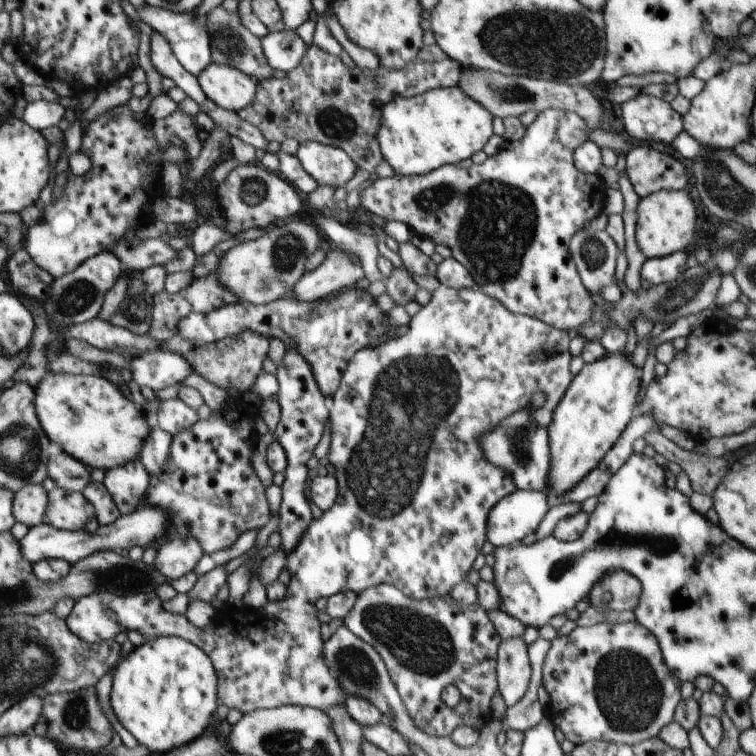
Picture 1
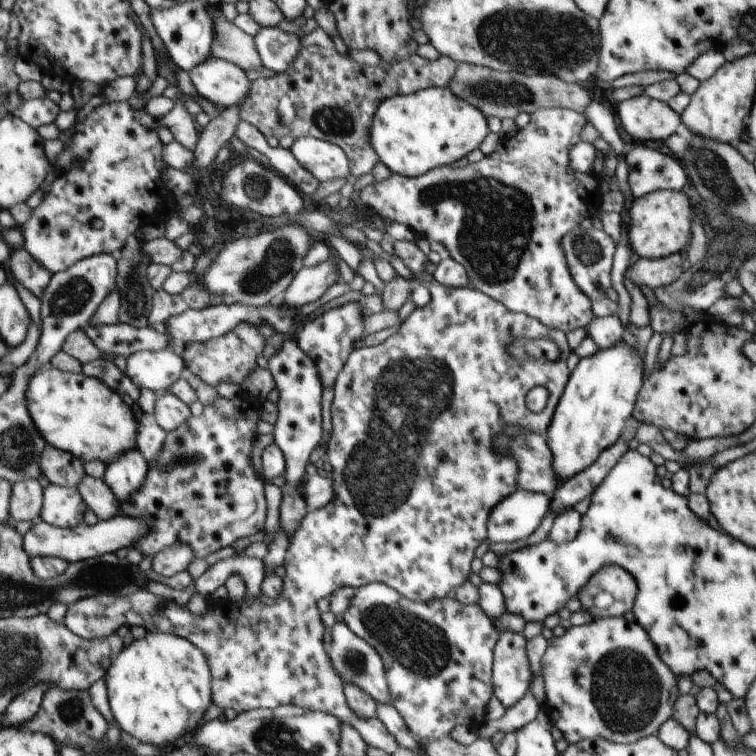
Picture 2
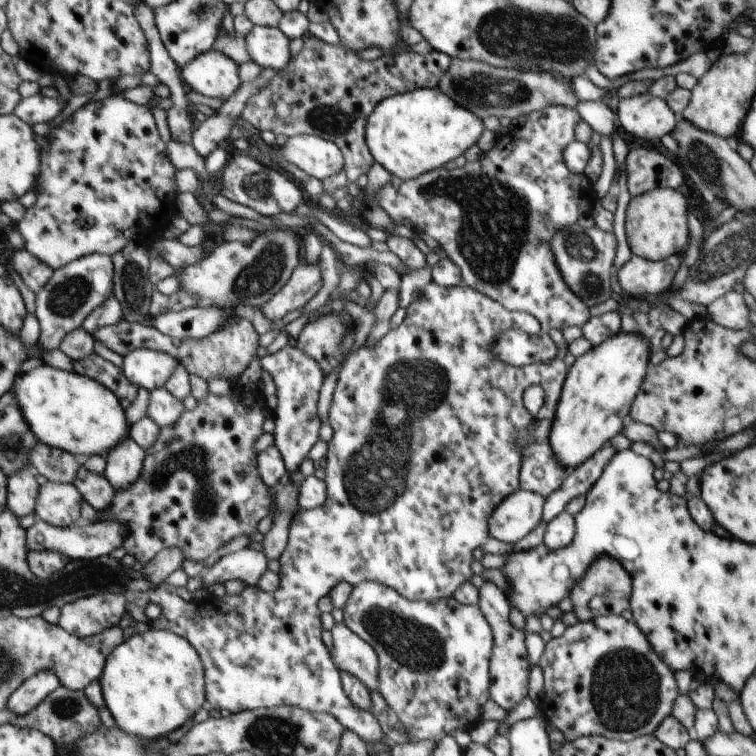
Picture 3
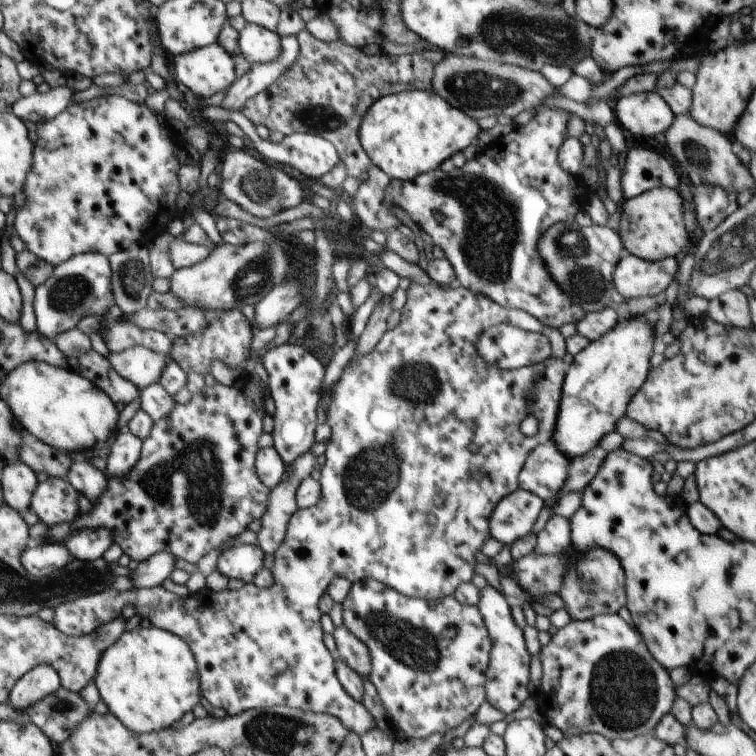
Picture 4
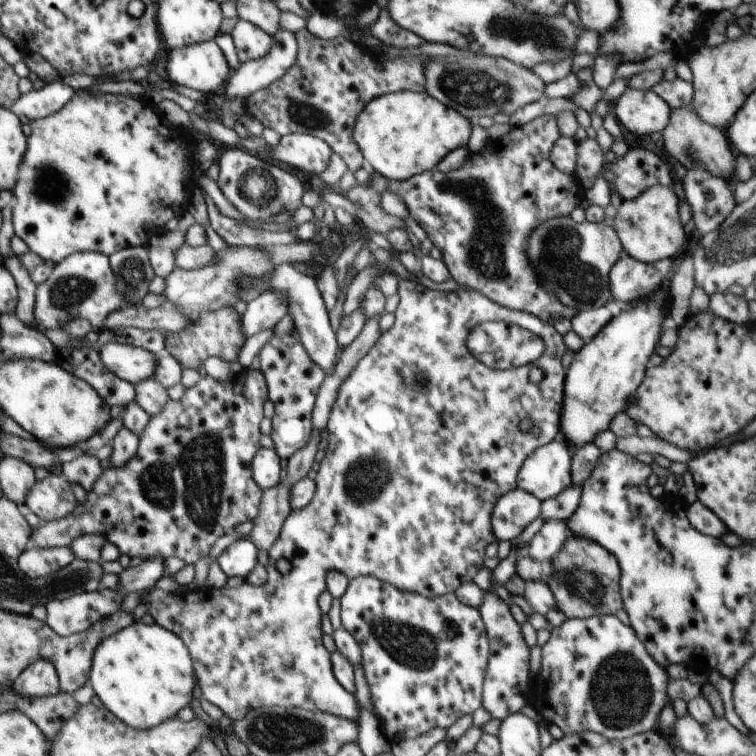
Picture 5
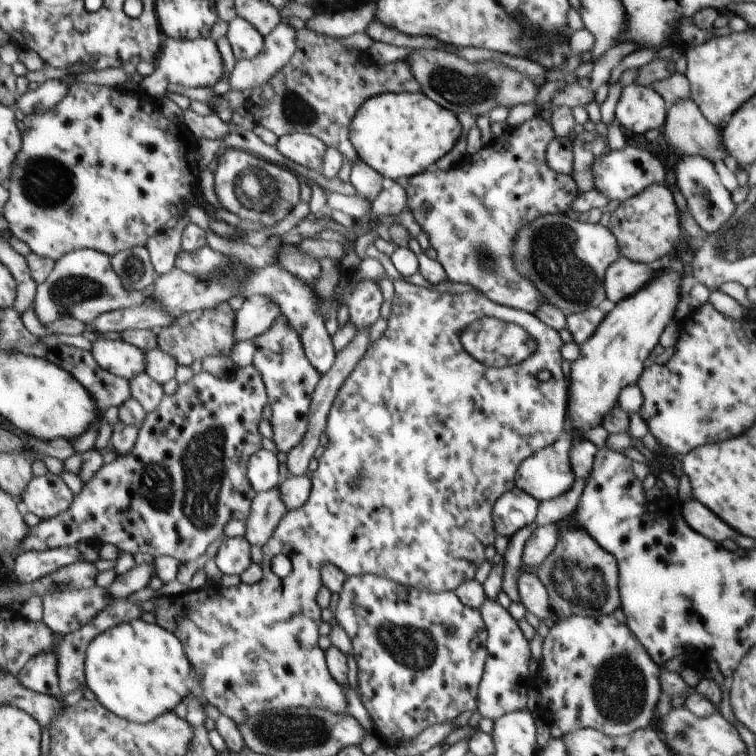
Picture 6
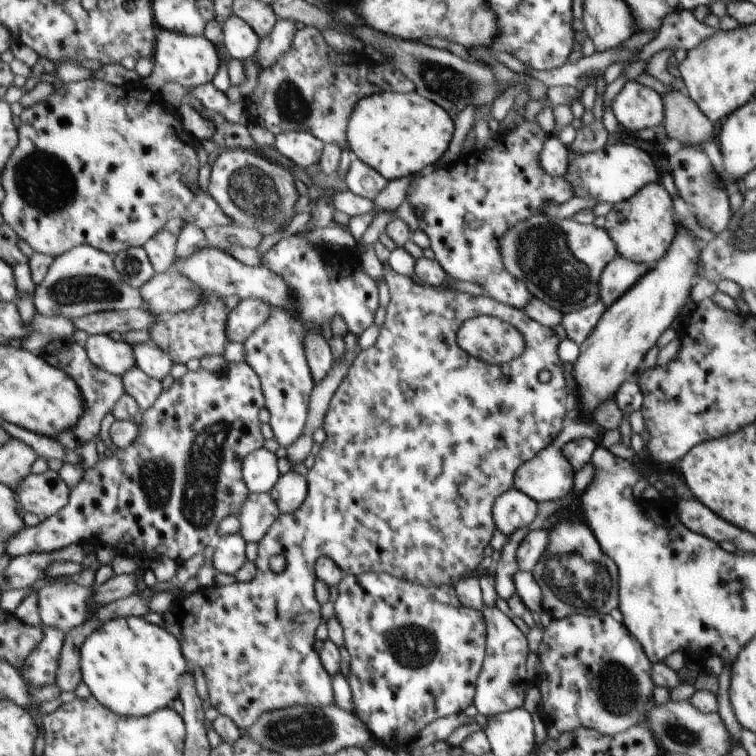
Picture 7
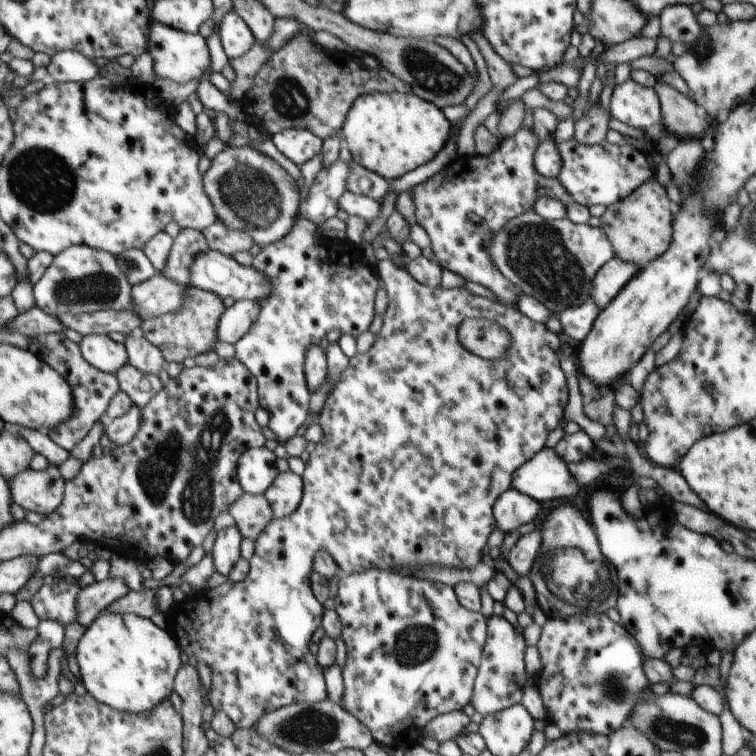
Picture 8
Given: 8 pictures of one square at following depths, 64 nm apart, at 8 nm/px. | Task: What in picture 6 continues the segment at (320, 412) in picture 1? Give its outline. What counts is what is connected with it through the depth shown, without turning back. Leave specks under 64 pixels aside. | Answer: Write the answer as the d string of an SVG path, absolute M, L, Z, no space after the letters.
M286 316L276 320L276 323L267 332L254 339L254 342L257 346L254 365L263 374L273 409L271 419L275 431L273 440L279 451L289 454L306 439L310 430L311 407L314 395L323 380L323 374L308 358L302 334Z

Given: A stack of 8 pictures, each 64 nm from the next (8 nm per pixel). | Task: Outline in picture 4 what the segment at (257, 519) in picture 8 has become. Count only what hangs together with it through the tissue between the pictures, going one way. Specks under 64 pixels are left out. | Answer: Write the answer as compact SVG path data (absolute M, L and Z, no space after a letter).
M292 470L286 480L271 492L270 507L258 532L259 546L265 553L274 555L282 547L290 522L300 510L297 493L304 480L298 474L300 470Z

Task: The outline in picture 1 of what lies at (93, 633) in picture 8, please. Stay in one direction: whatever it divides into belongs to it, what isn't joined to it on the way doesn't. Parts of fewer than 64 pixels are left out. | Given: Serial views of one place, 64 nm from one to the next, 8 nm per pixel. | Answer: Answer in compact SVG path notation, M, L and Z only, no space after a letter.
M181 637L150 639L122 659L113 672L113 692L108 701L118 719L138 741L154 752L179 750L209 733L217 724L214 712L219 704L219 674L212 658L196 644Z

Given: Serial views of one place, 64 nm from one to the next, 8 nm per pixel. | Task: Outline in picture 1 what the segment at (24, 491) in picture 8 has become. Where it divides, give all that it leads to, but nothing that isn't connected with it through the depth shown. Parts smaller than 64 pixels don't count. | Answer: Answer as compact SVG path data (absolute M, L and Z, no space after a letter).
M59 486L50 496L46 522L60 530L80 531L86 529L92 518L98 519L96 508L82 491L74 492Z

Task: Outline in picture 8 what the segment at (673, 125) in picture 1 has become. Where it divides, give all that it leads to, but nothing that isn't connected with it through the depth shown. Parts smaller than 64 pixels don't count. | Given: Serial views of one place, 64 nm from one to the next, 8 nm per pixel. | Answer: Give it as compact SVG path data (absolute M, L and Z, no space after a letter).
M634 80L616 84L610 100L610 112L614 119L631 126L645 129L660 122L659 94L654 88L641 86Z

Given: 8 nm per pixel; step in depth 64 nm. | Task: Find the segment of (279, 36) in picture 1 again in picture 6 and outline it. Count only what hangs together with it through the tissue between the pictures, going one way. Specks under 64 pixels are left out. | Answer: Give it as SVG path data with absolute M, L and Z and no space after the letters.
M243 17L230 22L227 38L239 60L255 60L266 48L266 37Z

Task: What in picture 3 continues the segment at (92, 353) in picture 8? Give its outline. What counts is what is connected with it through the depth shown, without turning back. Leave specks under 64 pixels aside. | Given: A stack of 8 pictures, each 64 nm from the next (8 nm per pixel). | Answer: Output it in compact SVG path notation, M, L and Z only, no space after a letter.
M139 349L122 357L122 368L127 378L150 392L167 387L180 366L178 358L171 353L156 350Z

